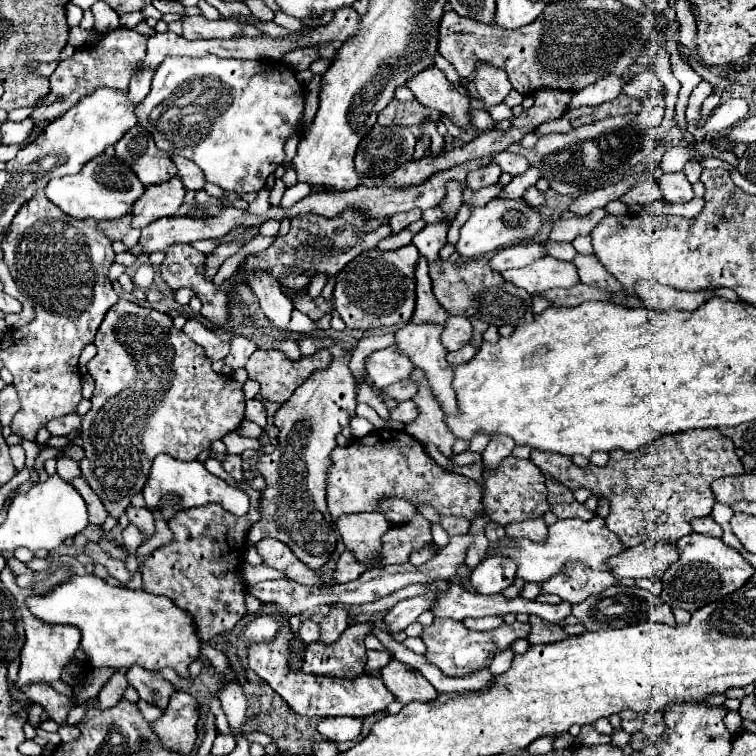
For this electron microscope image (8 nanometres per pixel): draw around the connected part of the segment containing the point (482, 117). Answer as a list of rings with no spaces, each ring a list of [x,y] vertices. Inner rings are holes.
[[[470,109],[470,121],[478,129],[487,131],[495,128],[496,122],[484,110]]]

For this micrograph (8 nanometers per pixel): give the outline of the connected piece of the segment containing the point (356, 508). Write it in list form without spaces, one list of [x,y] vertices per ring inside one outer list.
[[[378,429],[362,439],[352,439],[346,447],[332,451],[332,461],[328,471],[328,509],[332,519],[344,513],[378,511],[378,503],[386,497],[404,497],[412,505],[428,503],[440,515],[466,517],[470,523],[482,515],[482,487],[474,479],[436,465],[424,445],[406,431]]]

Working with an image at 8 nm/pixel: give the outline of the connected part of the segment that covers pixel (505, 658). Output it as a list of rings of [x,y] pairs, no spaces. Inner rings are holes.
[[[506,649],[502,653],[498,653],[490,665],[490,673],[492,675],[500,675],[500,673],[506,673],[512,665],[512,659],[514,659],[514,651],[512,649]]]

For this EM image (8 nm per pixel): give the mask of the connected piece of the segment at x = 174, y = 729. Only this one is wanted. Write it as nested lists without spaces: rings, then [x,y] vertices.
[[[176,693],[164,715],[152,723],[162,745],[180,755],[188,755],[196,741],[196,723],[200,717],[200,701],[188,693]]]

